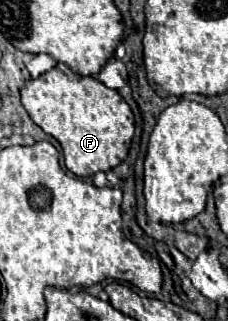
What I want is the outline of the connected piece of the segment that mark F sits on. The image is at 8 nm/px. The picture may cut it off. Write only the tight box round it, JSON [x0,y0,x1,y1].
[21,63,135,177]

